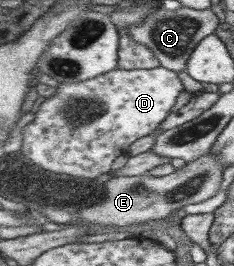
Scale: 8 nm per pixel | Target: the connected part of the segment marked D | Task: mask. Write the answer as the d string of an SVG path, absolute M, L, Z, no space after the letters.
M162 66L149 70L118 68L88 81L62 83L56 95L40 105L36 119L23 127L20 151L52 173L95 179L110 172L112 163L119 155L126 155L136 139L158 128L182 91L178 72Z

